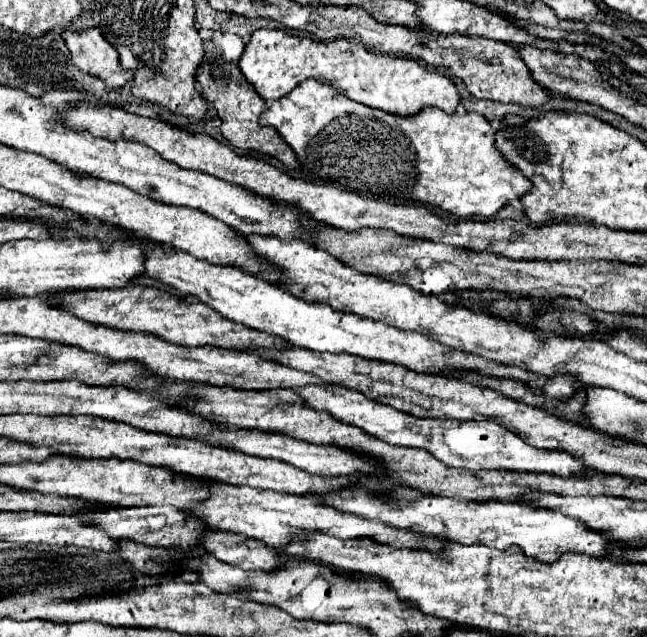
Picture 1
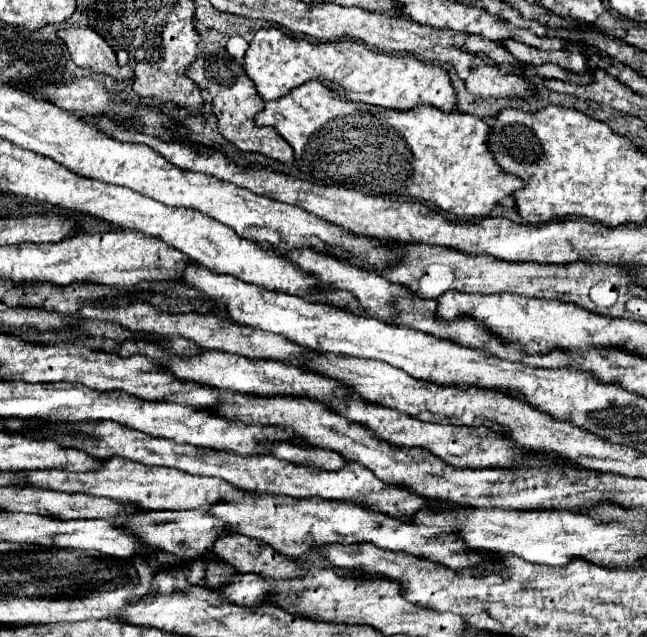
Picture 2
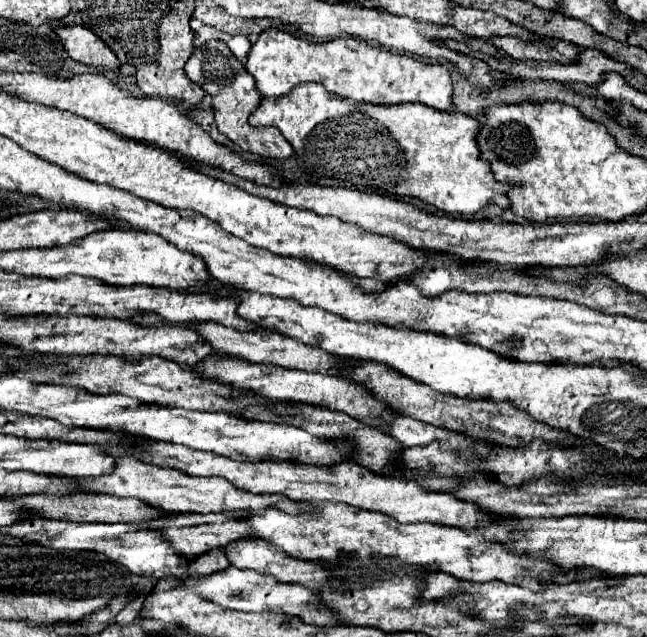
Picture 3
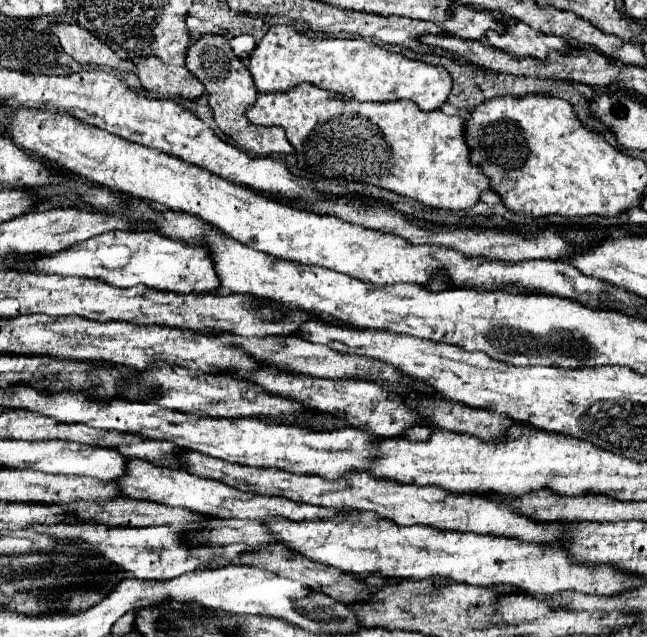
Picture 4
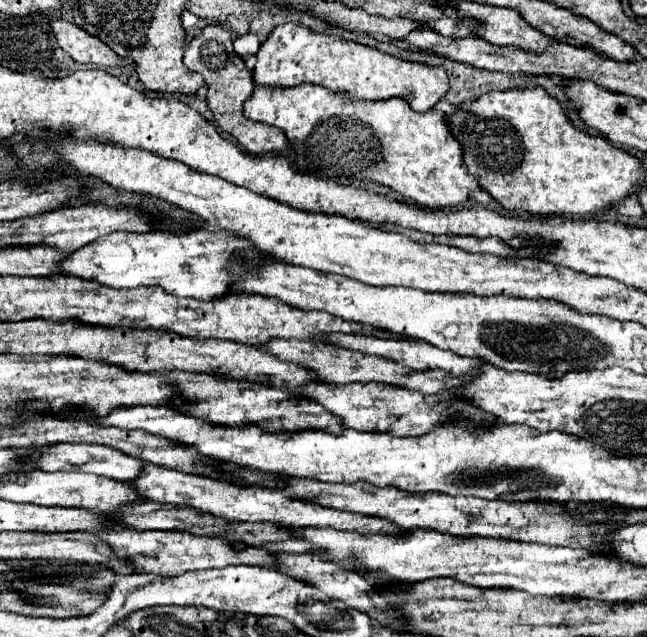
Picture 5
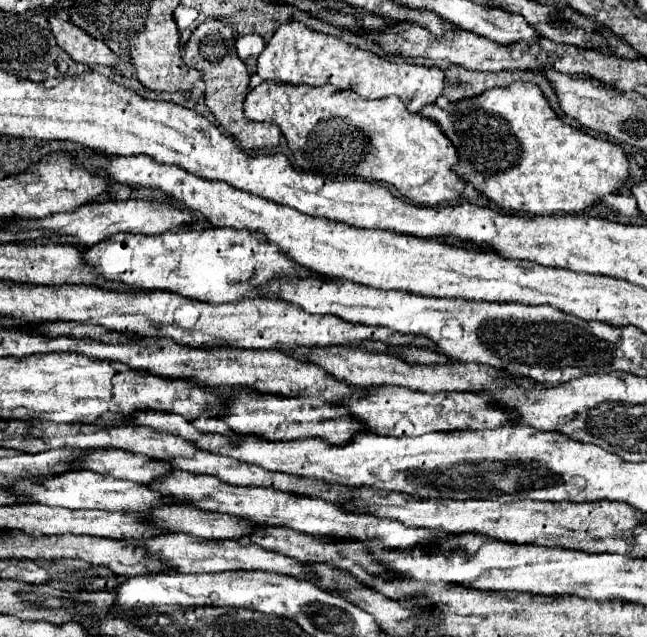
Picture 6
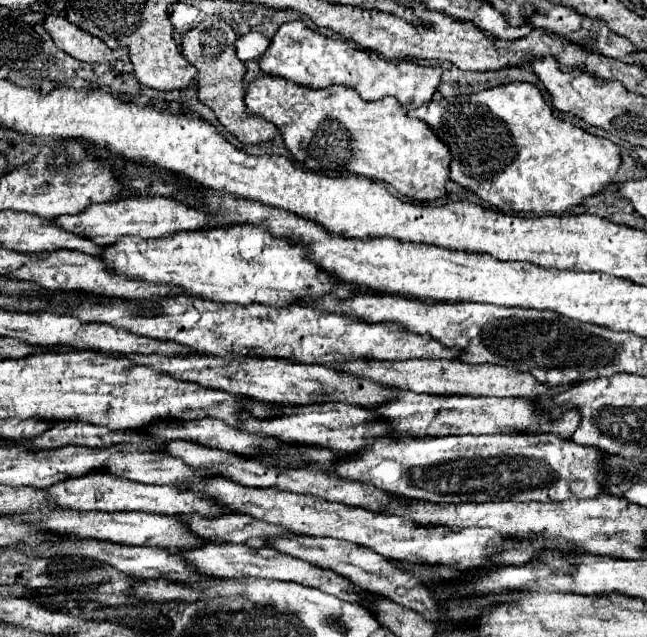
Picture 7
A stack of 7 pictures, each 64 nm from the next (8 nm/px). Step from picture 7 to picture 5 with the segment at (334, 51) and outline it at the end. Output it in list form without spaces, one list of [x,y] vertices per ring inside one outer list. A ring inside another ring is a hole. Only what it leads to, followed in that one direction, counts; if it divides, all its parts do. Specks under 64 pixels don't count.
[[[282,24],[278,26],[268,40],[260,46],[260,52],[256,54],[256,68],[254,68],[254,82],[256,84],[268,84],[268,86],[298,86],[298,84],[318,84],[328,90],[340,90],[348,92],[356,98],[364,100],[386,100],[386,98],[402,98],[414,108],[416,112],[428,112],[434,108],[434,104],[444,98],[444,92],[448,90],[448,76],[444,68],[440,66],[426,66],[418,62],[404,62],[394,56],[382,54],[376,48],[362,46],[356,42],[346,42],[338,36],[328,36],[328,34],[314,34],[302,24]]]

